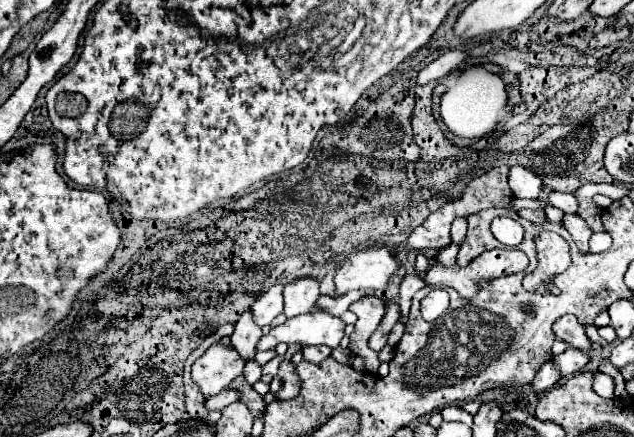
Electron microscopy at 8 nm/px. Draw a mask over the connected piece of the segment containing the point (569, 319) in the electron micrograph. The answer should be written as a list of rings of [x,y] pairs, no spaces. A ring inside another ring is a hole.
[[[567,314],[560,317],[553,324],[553,331],[557,339],[565,341],[567,345],[575,347],[575,349],[591,349],[591,341],[585,335],[585,327],[581,323],[577,323],[577,317],[573,314]]]

